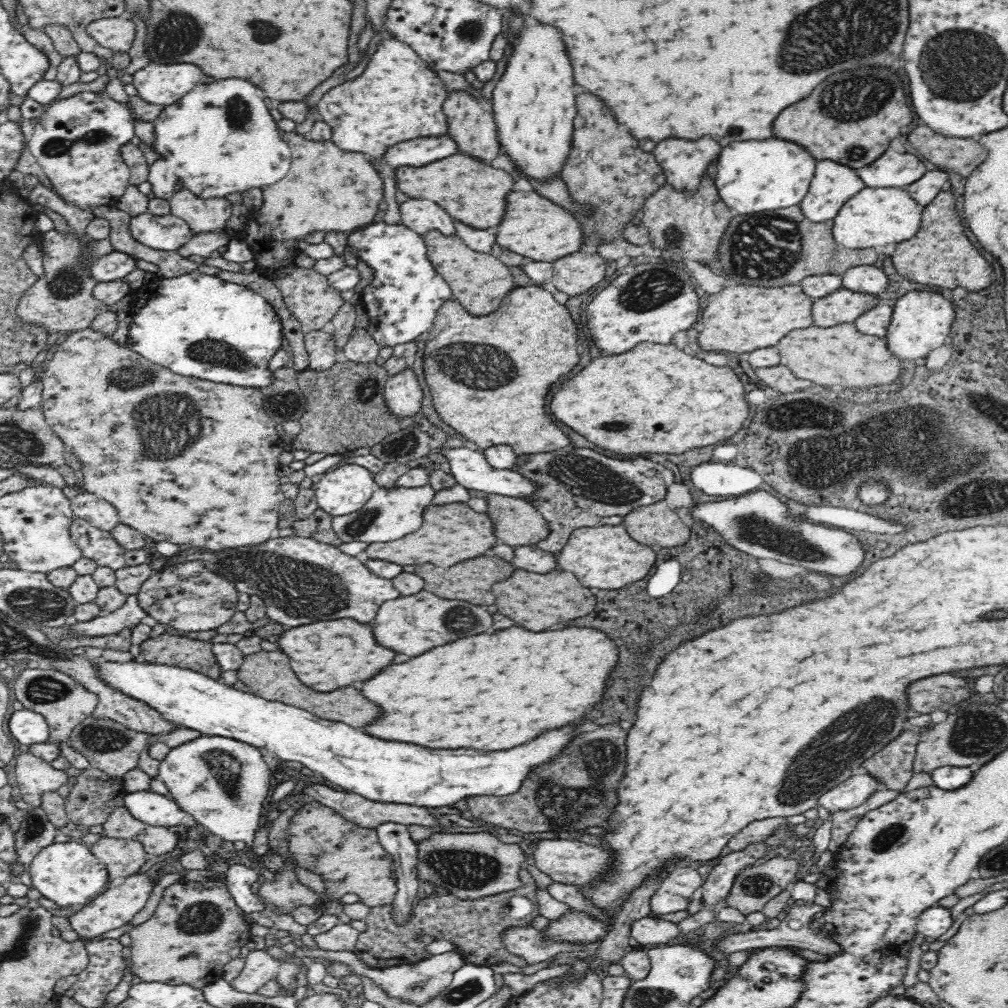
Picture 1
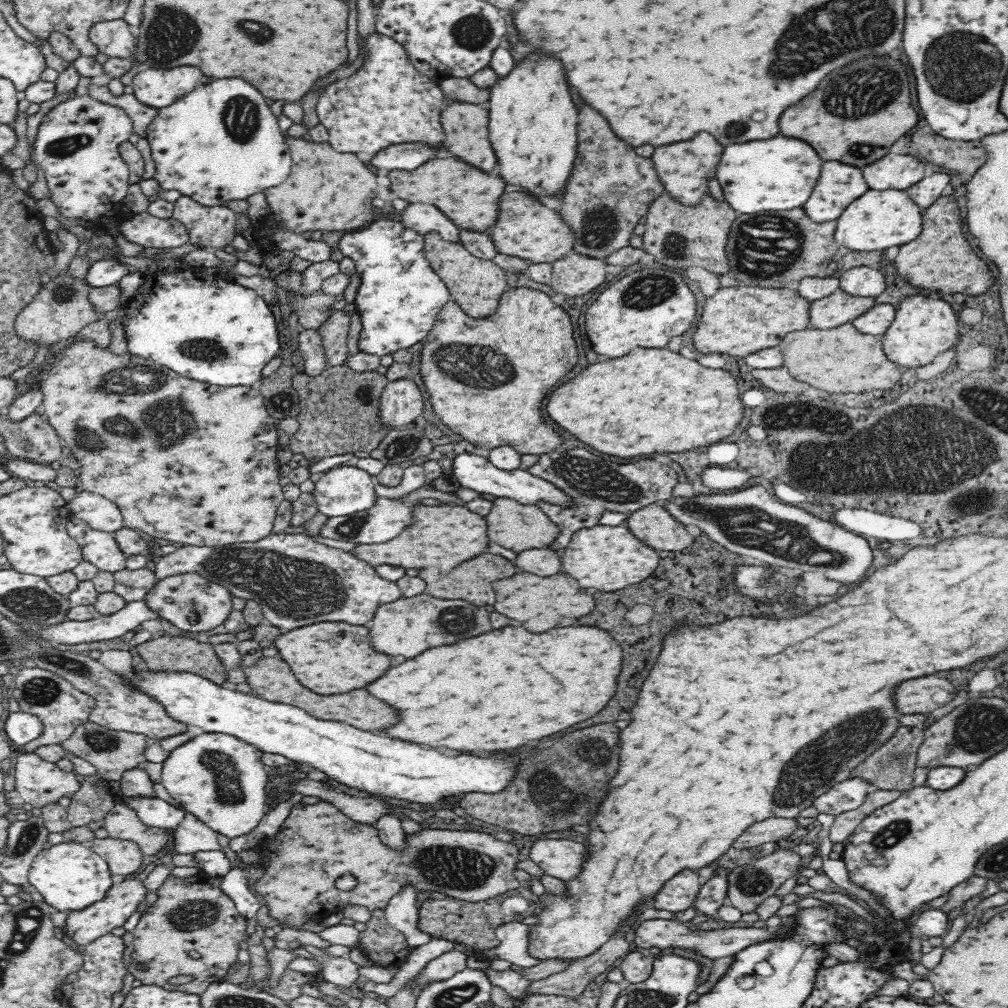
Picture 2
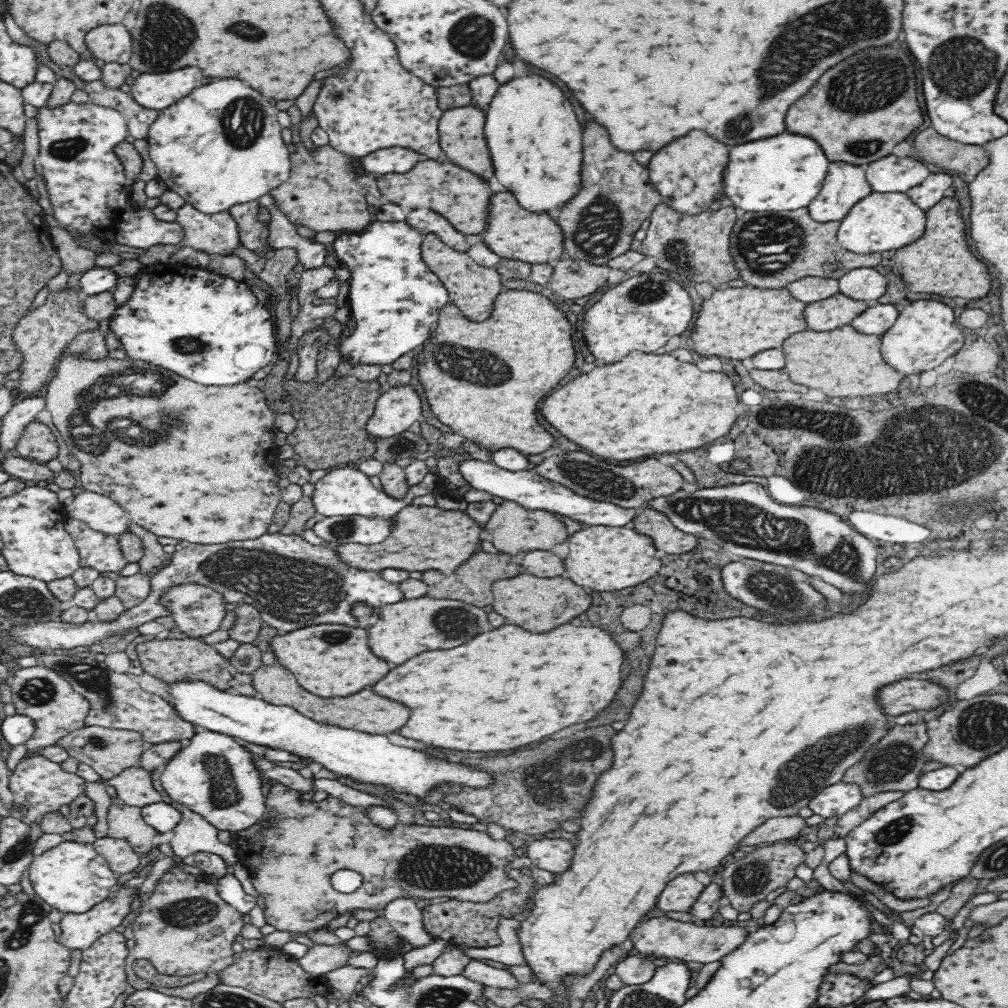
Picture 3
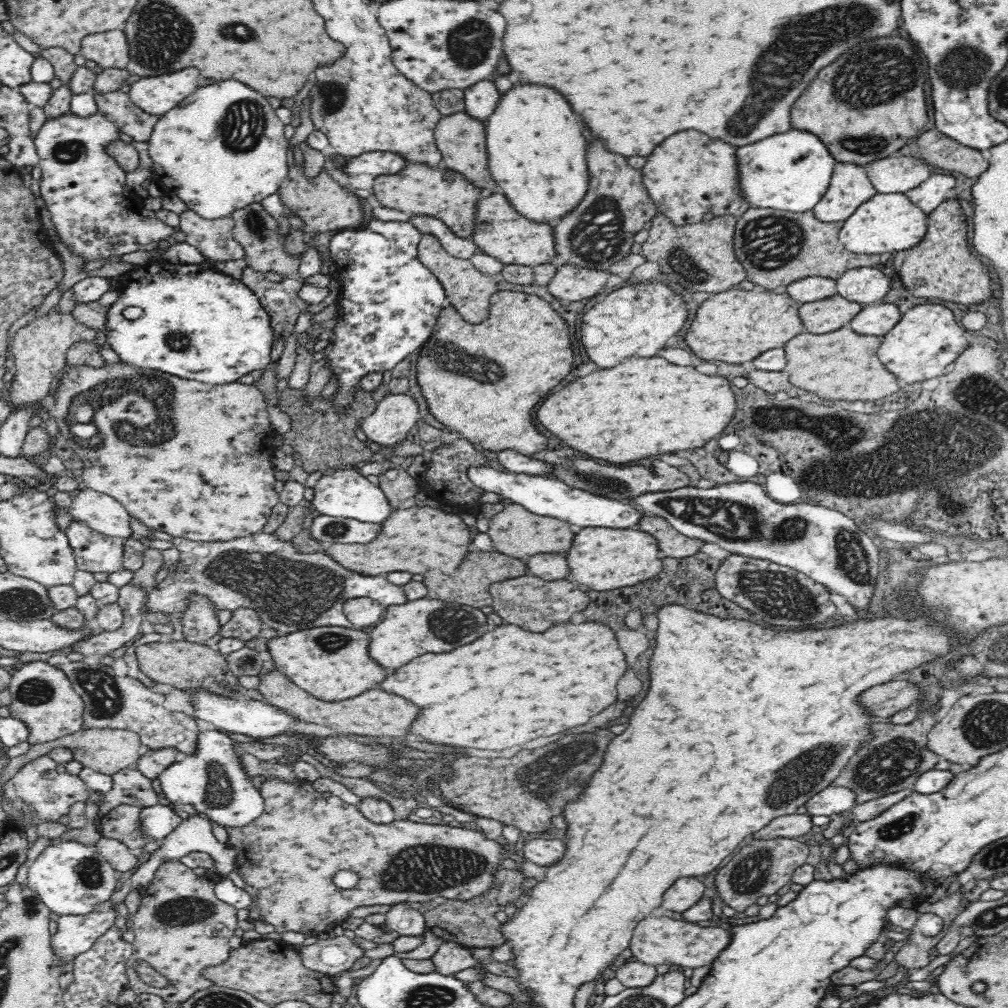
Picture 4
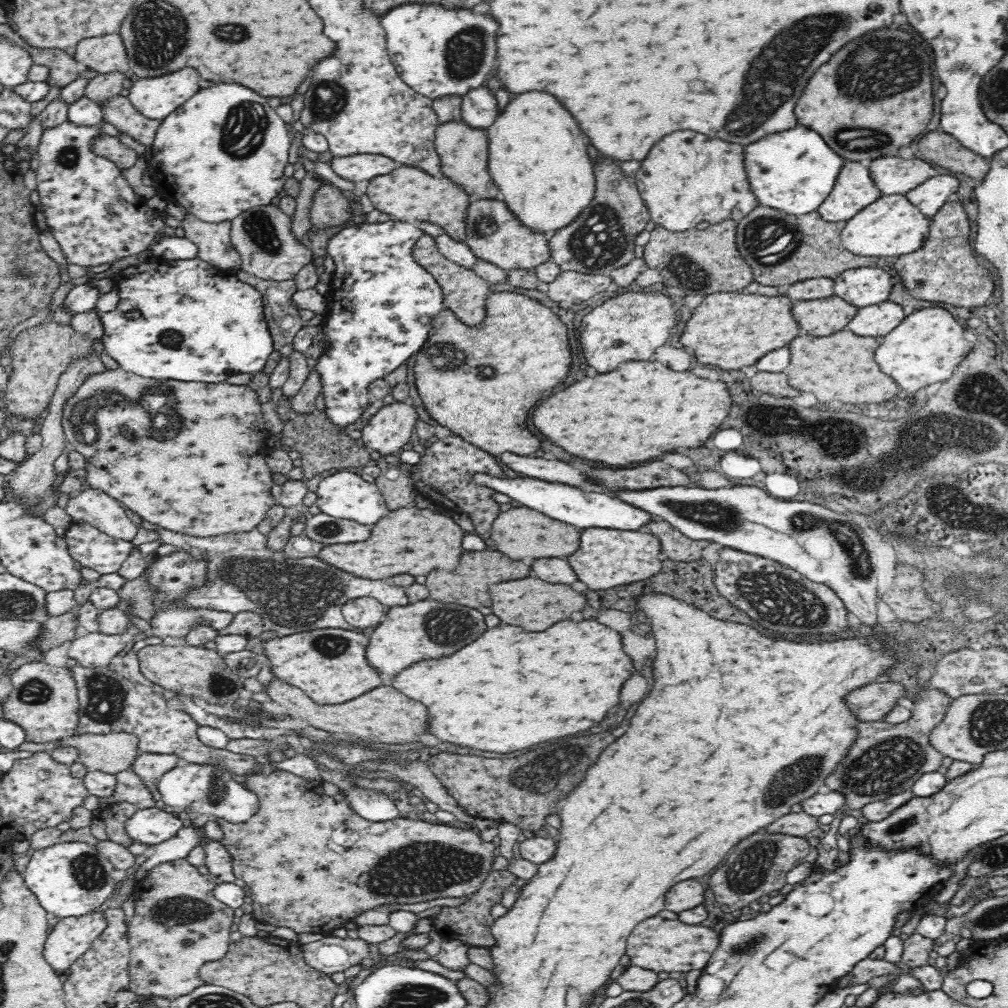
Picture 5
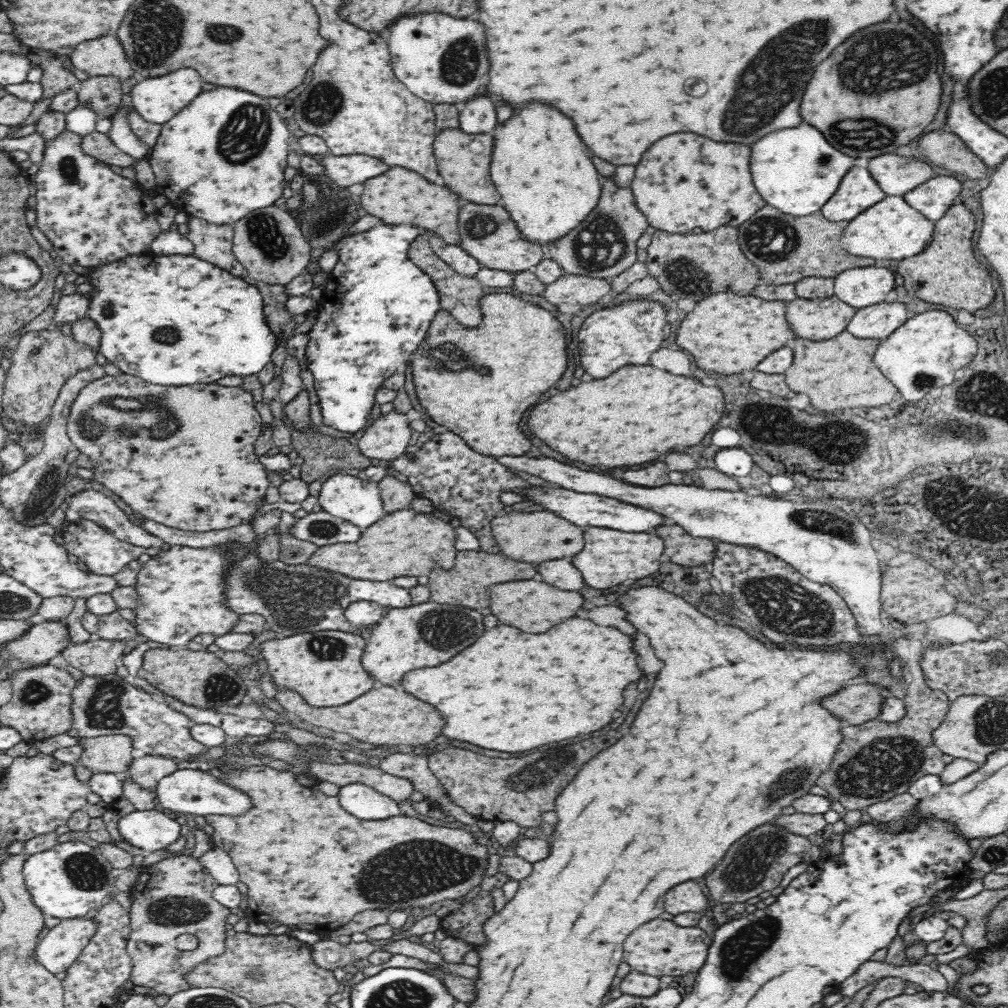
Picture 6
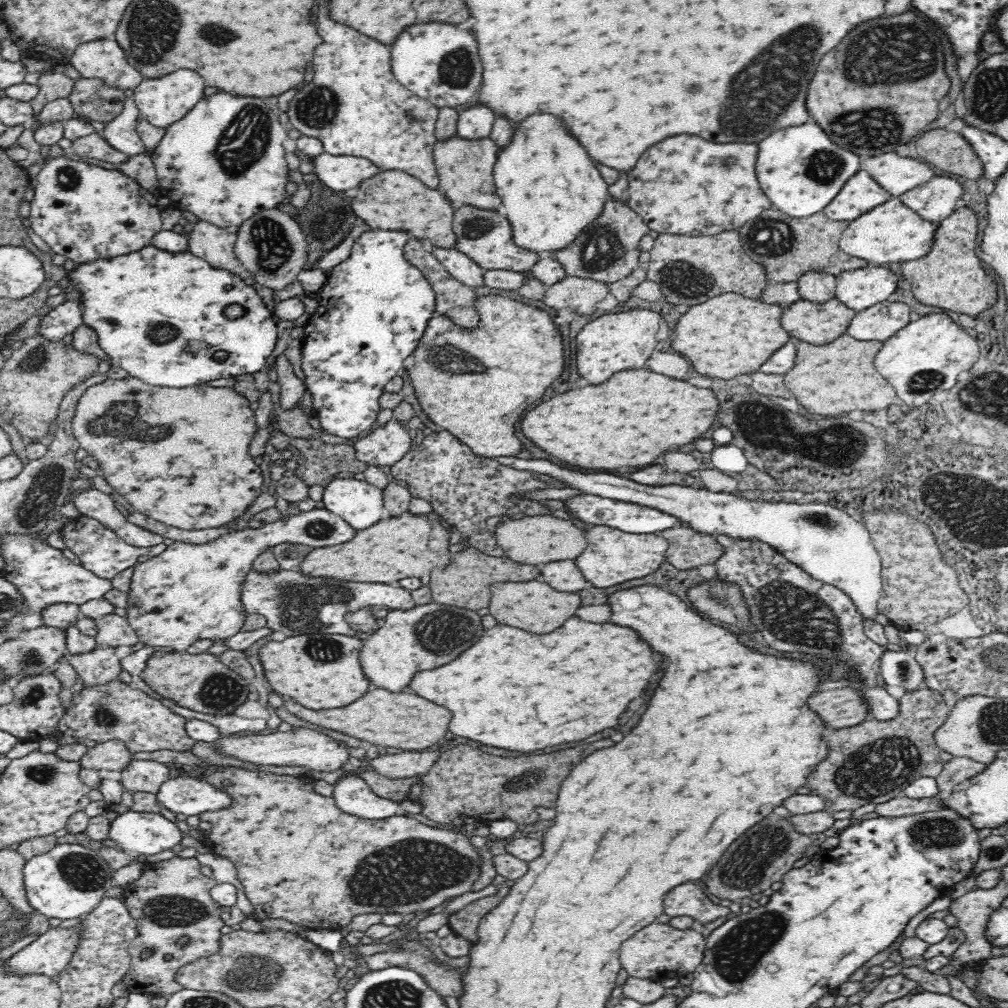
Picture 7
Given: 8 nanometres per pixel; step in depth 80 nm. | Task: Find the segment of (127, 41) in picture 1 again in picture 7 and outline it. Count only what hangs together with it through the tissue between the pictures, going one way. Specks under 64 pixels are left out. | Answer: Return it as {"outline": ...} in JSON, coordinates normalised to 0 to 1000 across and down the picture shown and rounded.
{"outline":[[[113,38],[80,44],[72,52],[67,62],[78,71],[80,76],[99,78],[103,84],[115,86],[122,90],[127,88],[132,90],[143,79],[142,73],[127,62],[124,52]]]}

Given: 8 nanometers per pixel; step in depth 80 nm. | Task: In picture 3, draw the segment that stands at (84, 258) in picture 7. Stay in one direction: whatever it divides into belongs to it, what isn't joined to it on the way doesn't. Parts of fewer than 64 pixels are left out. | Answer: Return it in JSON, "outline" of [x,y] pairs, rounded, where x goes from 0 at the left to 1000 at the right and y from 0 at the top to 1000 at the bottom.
{"outline":[[[89,100],[86,104],[71,101],[53,108],[39,109],[37,119],[39,146],[38,158],[42,165],[44,181],[52,214],[58,224],[68,228],[71,235],[79,237],[99,237],[102,243],[119,242],[131,246],[147,247],[153,242],[177,242],[183,231],[177,220],[163,220],[154,215],[150,207],[138,206],[130,200],[131,180],[125,178],[123,164],[113,153],[112,147],[127,135],[125,118],[119,110],[101,106]]]}

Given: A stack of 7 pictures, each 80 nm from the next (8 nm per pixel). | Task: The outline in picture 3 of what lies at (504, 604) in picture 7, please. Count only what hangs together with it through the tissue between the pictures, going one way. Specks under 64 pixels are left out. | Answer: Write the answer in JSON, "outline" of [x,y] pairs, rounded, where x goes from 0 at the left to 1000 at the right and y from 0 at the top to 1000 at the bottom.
{"outline":[[[516,569],[512,573],[490,577],[488,587],[490,587],[490,605],[494,609],[498,609],[504,617],[514,619],[532,629],[548,625],[556,617],[565,617],[569,611],[581,607],[587,599],[579,583],[556,571],[554,573],[532,573],[526,569]]]}

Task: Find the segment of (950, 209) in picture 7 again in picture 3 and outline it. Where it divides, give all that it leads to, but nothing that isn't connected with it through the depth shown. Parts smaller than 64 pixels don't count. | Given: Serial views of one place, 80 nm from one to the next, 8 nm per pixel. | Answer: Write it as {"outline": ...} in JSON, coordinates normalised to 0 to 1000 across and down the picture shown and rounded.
{"outline":[[[923,173],[917,181],[906,185],[899,191],[916,209],[923,208],[927,202],[937,196],[937,189],[940,188],[944,183],[945,177],[940,173]]]}

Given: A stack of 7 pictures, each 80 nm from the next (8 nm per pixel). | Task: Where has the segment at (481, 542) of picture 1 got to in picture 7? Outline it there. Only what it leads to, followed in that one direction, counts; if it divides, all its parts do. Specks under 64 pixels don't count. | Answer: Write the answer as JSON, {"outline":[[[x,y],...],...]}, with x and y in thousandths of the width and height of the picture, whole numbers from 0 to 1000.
{"outline":[[[404,507],[397,514],[383,513],[367,525],[353,528],[338,541],[310,545],[294,564],[308,572],[392,579],[399,573],[419,573],[429,563],[442,562],[447,550],[445,534],[445,524],[430,510],[413,512]]]}

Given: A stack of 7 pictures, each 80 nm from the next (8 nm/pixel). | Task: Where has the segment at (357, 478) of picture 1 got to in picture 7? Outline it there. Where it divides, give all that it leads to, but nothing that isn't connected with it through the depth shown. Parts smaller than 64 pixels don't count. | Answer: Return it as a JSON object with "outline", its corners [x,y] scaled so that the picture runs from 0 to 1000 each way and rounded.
{"outline":[[[332,475],[323,482],[321,505],[338,513],[353,528],[383,514],[380,486],[363,476]]]}

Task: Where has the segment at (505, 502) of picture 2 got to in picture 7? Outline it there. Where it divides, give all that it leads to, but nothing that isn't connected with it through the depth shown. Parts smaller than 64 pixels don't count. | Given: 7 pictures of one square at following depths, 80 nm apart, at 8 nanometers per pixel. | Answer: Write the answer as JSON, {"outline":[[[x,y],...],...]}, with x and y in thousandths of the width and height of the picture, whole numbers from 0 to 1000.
{"outline":[[[534,510],[498,515],[491,525],[491,535],[508,556],[532,562],[552,556],[571,556],[582,542],[580,529],[558,511]]]}

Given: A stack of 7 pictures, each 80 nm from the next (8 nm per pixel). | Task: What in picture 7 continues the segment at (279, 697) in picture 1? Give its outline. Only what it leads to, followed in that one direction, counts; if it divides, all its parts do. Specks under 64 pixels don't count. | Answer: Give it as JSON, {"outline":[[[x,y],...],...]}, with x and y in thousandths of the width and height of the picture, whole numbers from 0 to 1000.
{"outline":[[[377,683],[364,687],[339,702],[312,704],[296,700],[292,694],[284,694],[282,699],[288,707],[295,708],[312,720],[357,732],[366,740],[372,738],[383,742],[399,742],[401,745],[424,744],[444,726],[446,718],[446,706],[442,706],[442,702],[413,688],[403,688],[401,686],[389,688]]]}

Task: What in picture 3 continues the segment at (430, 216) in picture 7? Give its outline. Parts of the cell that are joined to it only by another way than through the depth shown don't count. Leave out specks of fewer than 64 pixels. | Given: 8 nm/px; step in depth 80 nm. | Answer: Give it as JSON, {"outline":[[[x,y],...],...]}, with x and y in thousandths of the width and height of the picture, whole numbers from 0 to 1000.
{"outline":[[[429,158],[416,160],[405,171],[381,173],[379,177],[375,177],[370,189],[379,190],[383,201],[395,202],[403,210],[416,206],[427,207],[438,213],[450,227],[461,233],[474,232],[480,228],[484,214],[484,194],[488,194],[484,183],[474,175],[448,162],[437,163]]]}

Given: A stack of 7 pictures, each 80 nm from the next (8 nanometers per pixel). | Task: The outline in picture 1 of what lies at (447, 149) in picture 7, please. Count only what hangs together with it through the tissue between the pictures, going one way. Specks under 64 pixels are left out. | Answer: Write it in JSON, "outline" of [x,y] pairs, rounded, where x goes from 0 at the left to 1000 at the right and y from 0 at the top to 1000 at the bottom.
{"outline":[[[450,90],[445,92],[445,96],[440,100],[439,112],[442,114],[442,124],[444,124],[443,133],[452,141],[454,151],[466,153],[478,162],[486,163],[494,155],[495,145],[492,137],[492,124],[487,109],[478,107],[476,102],[460,92],[460,90]]]}

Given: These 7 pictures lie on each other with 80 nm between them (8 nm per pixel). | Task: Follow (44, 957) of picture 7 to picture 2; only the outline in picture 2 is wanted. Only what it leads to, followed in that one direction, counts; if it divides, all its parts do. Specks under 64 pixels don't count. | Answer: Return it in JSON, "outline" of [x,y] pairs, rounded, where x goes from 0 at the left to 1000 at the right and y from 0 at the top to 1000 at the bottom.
{"outline":[[[137,873],[114,874],[112,879],[107,883],[105,891],[99,895],[93,895],[92,898],[86,899],[83,903],[69,904],[65,911],[63,919],[64,928],[77,937],[80,940],[93,935],[96,931],[104,929],[114,921],[119,921],[135,905],[137,897],[145,890],[145,881]]]}

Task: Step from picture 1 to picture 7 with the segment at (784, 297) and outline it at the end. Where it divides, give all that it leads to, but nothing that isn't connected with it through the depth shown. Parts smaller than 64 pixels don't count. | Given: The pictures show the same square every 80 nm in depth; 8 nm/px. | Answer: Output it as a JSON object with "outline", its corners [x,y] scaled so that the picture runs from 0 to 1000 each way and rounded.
{"outline":[[[713,292],[696,302],[682,306],[683,310],[675,313],[671,327],[668,327],[671,337],[666,338],[666,345],[669,349],[681,353],[687,359],[688,367],[696,373],[726,377],[728,373],[748,371],[768,349],[785,337],[774,321],[777,307],[778,305],[772,302],[756,302],[755,298],[740,296],[737,292]]]}

